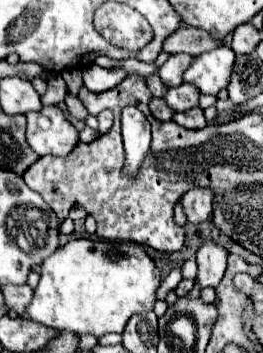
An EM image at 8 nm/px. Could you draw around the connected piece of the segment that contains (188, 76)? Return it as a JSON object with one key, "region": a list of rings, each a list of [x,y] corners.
{"region":[[[229,45],[215,47],[191,61],[189,69],[183,73],[183,81],[195,85],[199,93],[217,97],[217,93],[229,83],[233,63],[235,53]]]}

